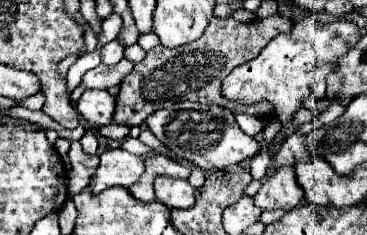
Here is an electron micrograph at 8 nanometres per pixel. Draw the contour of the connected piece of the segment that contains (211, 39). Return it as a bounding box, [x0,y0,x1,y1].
[113,16,291,128]

